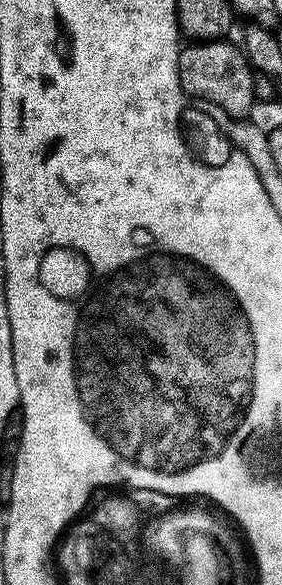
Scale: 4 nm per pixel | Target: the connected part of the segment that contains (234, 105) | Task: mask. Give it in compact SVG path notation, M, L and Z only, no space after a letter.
M219 39L187 44L187 49L185 46L178 54L180 89L183 94L198 97L199 102L212 103L219 114L227 113L227 118L246 119L251 116L250 108L256 105L250 87L255 70L248 67L245 52L228 42Z

